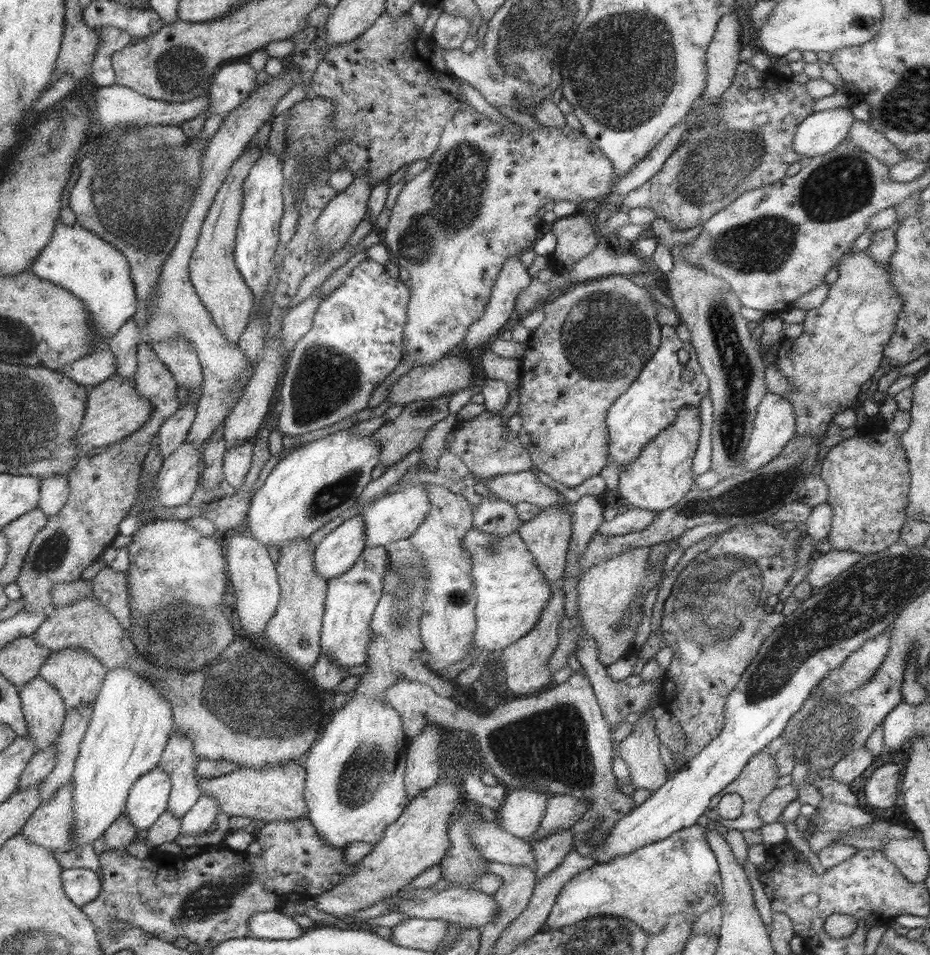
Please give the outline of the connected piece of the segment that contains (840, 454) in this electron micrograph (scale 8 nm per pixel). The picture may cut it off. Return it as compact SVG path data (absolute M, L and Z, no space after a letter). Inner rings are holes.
M897 410L891 422L878 422L873 425L869 421L862 428L863 436L842 439L829 449L820 466L820 476L827 485L827 505L831 506L831 528L826 537L826 542L831 550L851 550L861 554L879 552L887 546L899 541L899 530L907 520L905 507L909 494L909 462L905 458L903 446L899 435L909 427L909 412Z

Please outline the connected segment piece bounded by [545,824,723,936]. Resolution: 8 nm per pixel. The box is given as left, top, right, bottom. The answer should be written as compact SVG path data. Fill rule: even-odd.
M693 824L667 838L641 845L633 853L617 856L601 865L593 864L573 876L555 897L545 918L547 930L569 926L585 917L611 915L631 919L651 936L659 933L673 914L695 920L711 907L721 906L718 864L703 832L704 828Z

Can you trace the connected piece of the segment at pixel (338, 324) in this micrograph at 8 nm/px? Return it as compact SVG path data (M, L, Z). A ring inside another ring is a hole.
M366 258L354 267L343 284L323 298L312 319L310 330L299 338L286 357L277 390L278 428L285 436L299 436L335 424L363 409L373 390L401 362L401 338L406 322L410 290L391 280L385 267Z

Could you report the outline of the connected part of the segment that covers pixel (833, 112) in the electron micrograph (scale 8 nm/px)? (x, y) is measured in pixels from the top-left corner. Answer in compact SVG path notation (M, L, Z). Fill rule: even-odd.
M837 107L812 112L798 125L793 137L795 154L808 160L831 152L841 141L848 138L849 127L855 121L848 107Z

